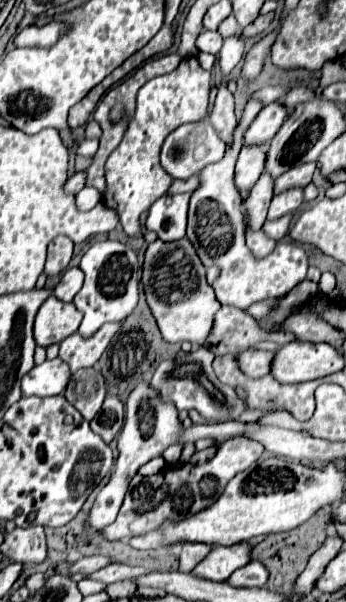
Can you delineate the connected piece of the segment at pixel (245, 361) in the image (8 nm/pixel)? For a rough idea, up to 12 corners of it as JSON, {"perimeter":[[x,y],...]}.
{"perimeter":[[248,350],[236,362],[248,378],[268,374],[272,352]]}

